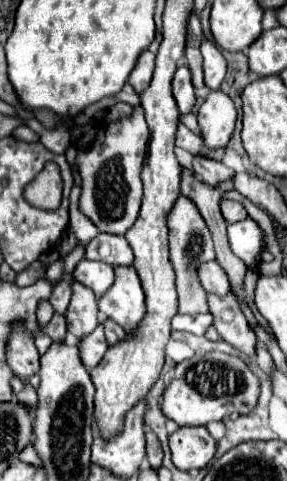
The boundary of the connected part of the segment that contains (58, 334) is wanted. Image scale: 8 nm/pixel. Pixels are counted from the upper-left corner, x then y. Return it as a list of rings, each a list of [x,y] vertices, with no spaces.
[[[53,314],[49,324],[45,324],[45,326],[39,324],[39,332],[47,334],[53,342],[63,342],[65,340],[65,330],[67,330],[65,316],[61,316],[61,314]]]

